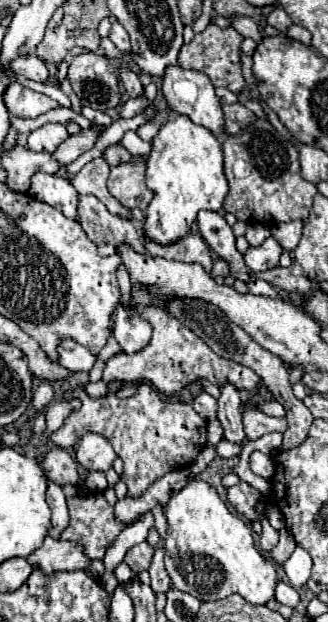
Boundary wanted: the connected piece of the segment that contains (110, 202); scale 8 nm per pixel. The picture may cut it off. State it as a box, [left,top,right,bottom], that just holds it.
[66,158,128,218]

